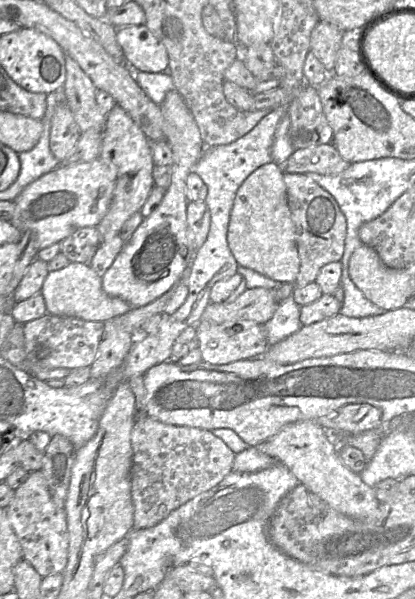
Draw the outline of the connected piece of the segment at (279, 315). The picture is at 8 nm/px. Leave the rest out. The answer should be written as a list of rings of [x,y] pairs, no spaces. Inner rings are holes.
[[[292,295],[278,303],[272,318],[263,324],[269,346],[280,342],[300,329],[302,326],[300,309],[301,306],[294,301]]]

